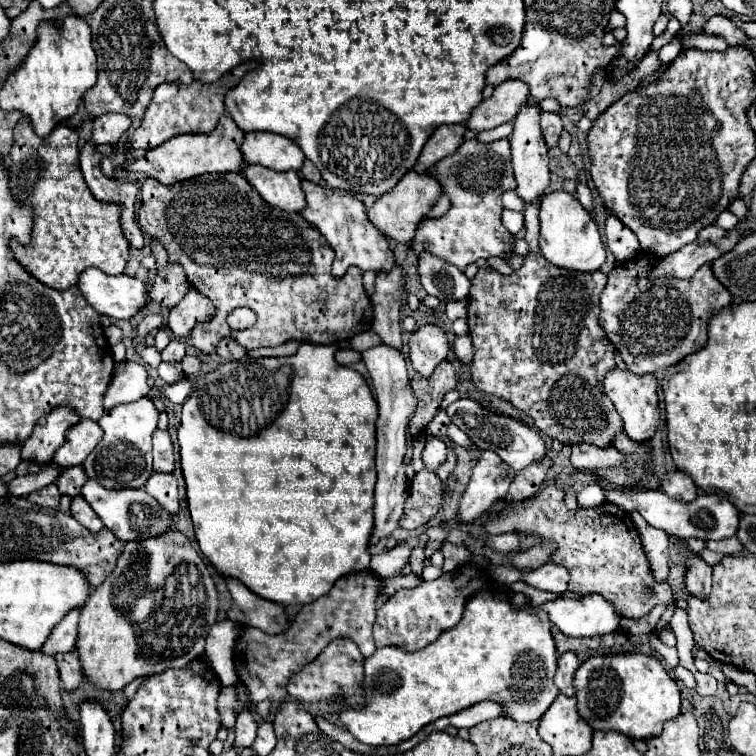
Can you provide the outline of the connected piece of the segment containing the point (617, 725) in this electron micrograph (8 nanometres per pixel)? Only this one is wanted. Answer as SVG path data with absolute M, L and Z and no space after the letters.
M612 654L586 658L576 676L578 712L592 730L616 730L632 740L662 734L662 724L680 714L680 690L660 660L646 654Z

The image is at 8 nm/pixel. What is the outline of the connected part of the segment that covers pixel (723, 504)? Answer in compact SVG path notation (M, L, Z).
M624 490L624 492L608 492L606 494L606 502L616 504L618 508L624 508L626 512L640 512L642 518L654 526L660 528L664 532L668 532L670 536L678 536L678 538L700 538L700 540L722 540L722 538L730 538L736 534L738 530L738 522L740 522L740 512L734 508L734 504L730 504L730 500L726 500L724 496L716 496L716 494L702 494L700 498L692 500L692 502L682 502L682 500L672 500L670 496L666 496L662 490Z

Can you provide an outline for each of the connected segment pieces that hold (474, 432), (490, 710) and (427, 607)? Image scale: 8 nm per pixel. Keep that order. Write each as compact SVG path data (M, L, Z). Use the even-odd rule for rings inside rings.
M462 398L462 400L456 400L452 402L448 408L446 408L446 414L448 418L468 434L468 438L480 448L480 450L492 450L496 452L506 464L510 464L510 468L514 470L522 470L526 468L528 464L540 460L546 456L546 446L542 442L542 438L538 436L538 432L534 428L528 428L526 424L514 420L514 418L508 418L508 416L498 416L498 414L492 414L488 410L484 410L478 402L474 400L468 400L468 398Z
M480 702L474 704L458 714L439 718L434 722L434 730L444 731L448 726L456 726L456 728L472 728L474 724L482 722L482 720L492 720L498 718L502 714L502 706L500 704L492 704L492 702Z
M458 566L454 572L446 572L438 580L422 582L416 588L398 590L394 596L390 596L384 606L376 612L374 622L374 638L376 646L398 646L404 652L416 652L432 644L444 630L454 628L464 614L466 600L476 594L478 590L488 586L488 576L484 578L484 570L474 566Z

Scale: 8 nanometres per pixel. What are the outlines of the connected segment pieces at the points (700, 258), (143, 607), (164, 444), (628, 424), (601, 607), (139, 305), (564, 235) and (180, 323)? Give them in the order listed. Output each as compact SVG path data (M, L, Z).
M732 228L722 240L718 242L702 242L702 240L694 240L690 244L686 244L684 248L680 248L678 252L662 258L658 262L658 266L652 270L652 276L678 276L678 278L690 278L694 276L694 272L706 264L712 262L716 258L720 258L722 254L730 252L738 240L742 238L742 232L738 228Z
M180 530L168 532L158 540L130 542L118 558L114 572L90 594L88 604L80 612L78 640L74 648L82 672L96 688L118 692L136 678L158 674L168 668L182 668L204 654L204 642L216 622L216 612L218 594L206 562Z
M156 430L152 436L154 444L154 470L172 472L174 470L174 446L168 430Z
M610 370L604 378L604 392L612 398L616 412L622 418L624 434L634 442L646 442L654 436L658 424L658 394L656 394L656 376L634 376L626 370Z
M598 594L580 598L558 596L556 600L542 604L540 610L548 612L550 622L566 636L602 636L616 632L620 626L616 608Z
M88 268L80 276L78 288L82 290L88 304L96 308L96 312L118 320L136 316L148 304L144 282L126 274L108 276L98 268Z
M564 190L544 194L540 200L540 250L550 264L578 272L600 270L606 260L606 248L600 238L598 224L590 212L582 208L576 196Z
M190 288L186 296L170 310L168 328L176 338L182 338L188 336L194 330L194 326L208 322L214 314L216 314L216 306L198 290Z

